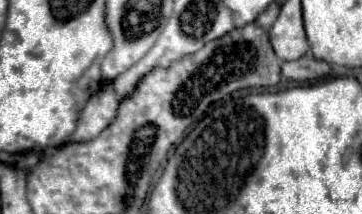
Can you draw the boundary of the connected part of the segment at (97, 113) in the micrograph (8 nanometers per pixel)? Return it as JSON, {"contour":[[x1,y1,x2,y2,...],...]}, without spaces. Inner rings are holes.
{"contour":[[105,85,99,93,95,93,89,103,83,107,79,125,71,135,71,141,89,141,97,137,117,115,119,101,115,99,113,85]]}

